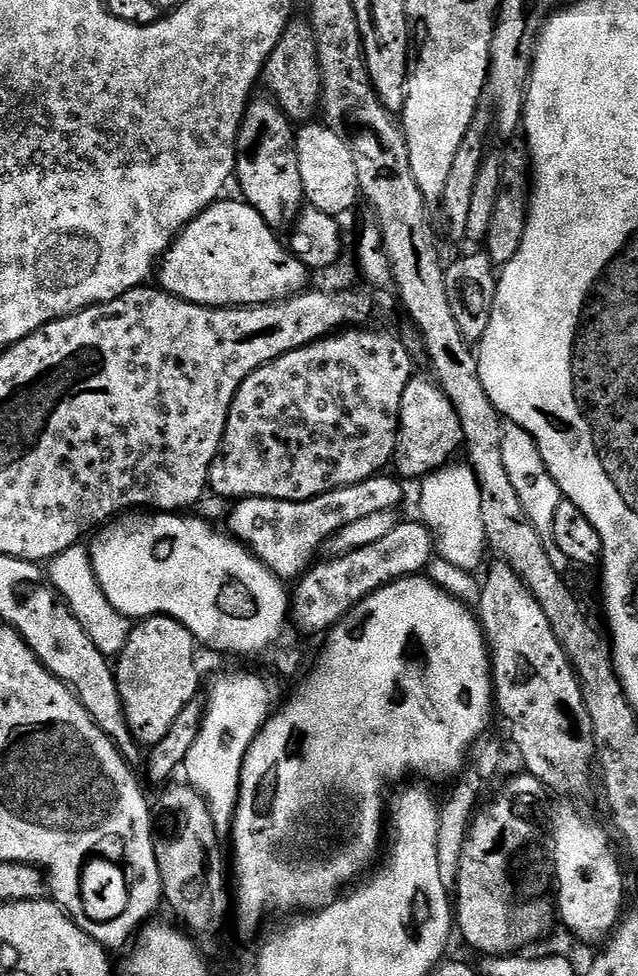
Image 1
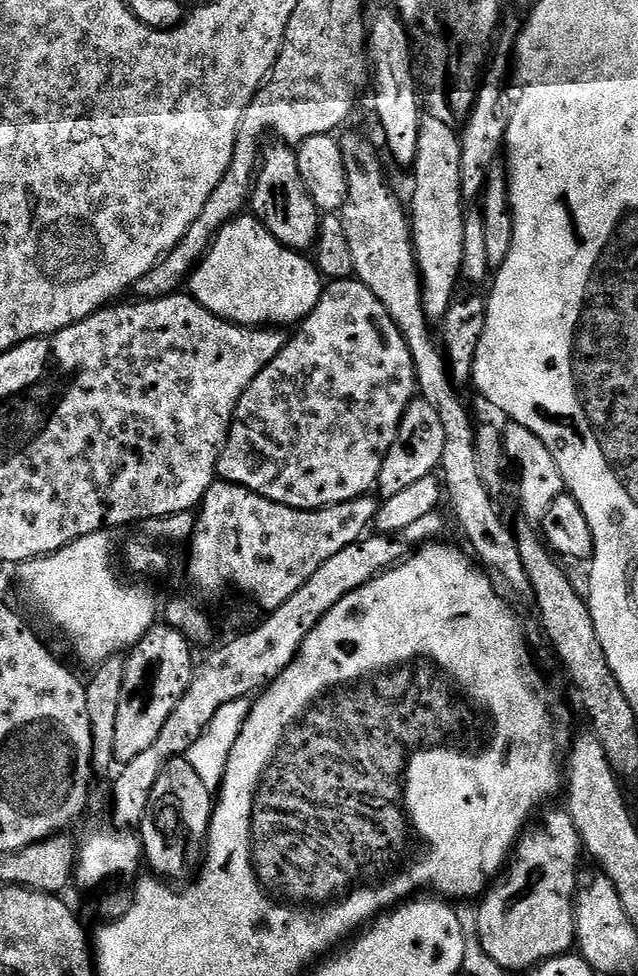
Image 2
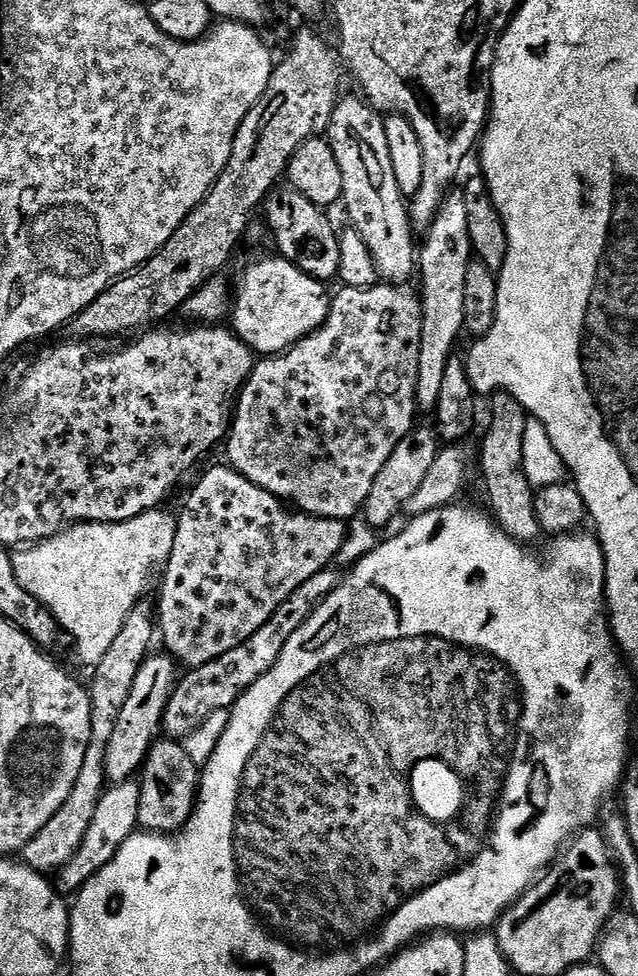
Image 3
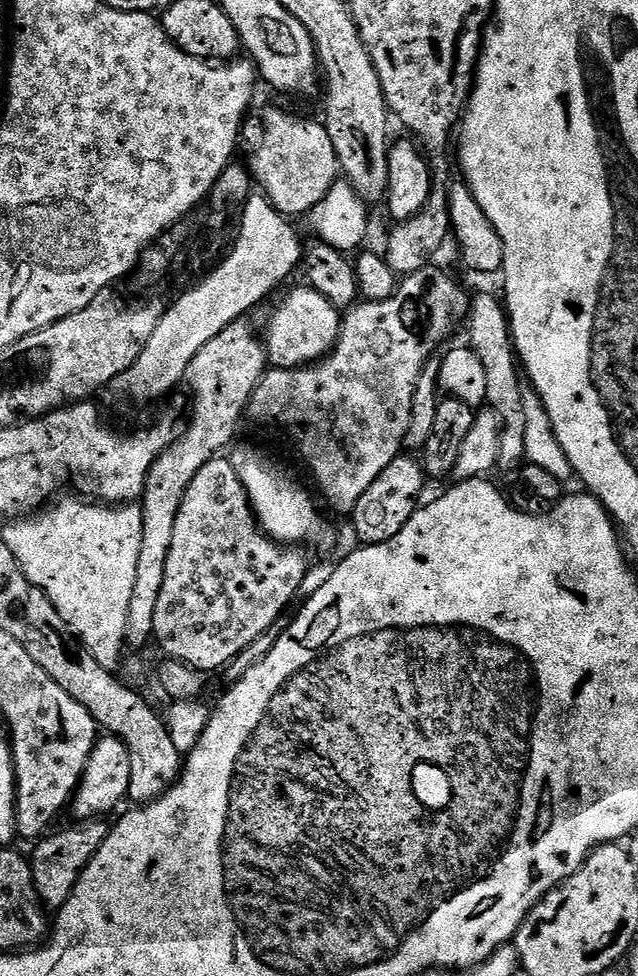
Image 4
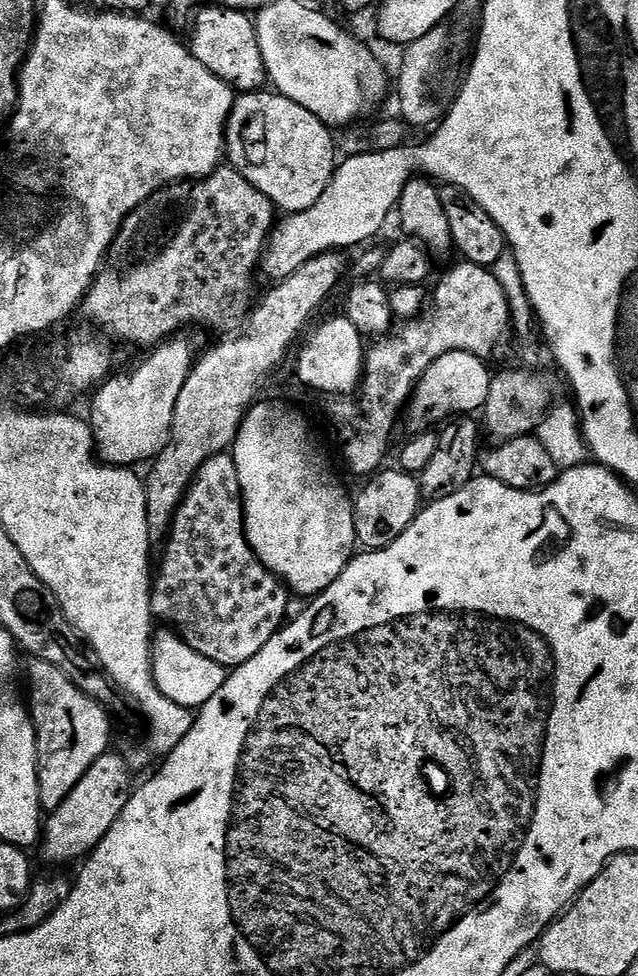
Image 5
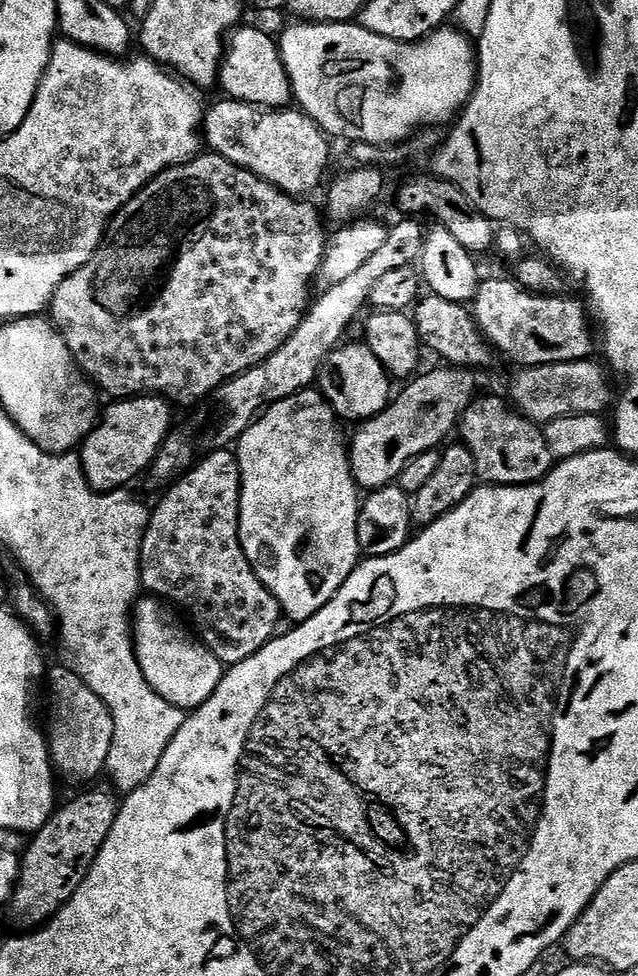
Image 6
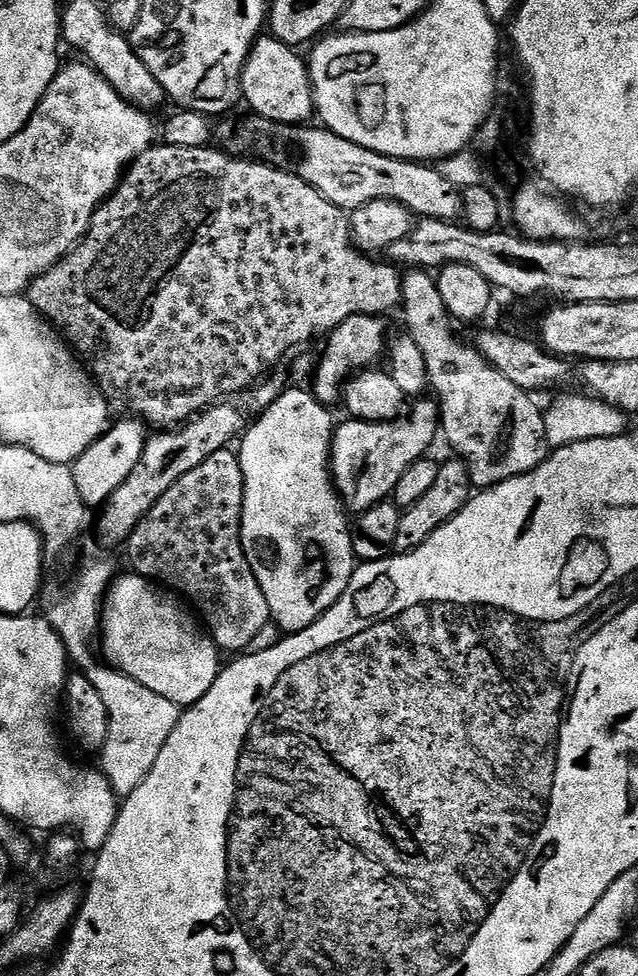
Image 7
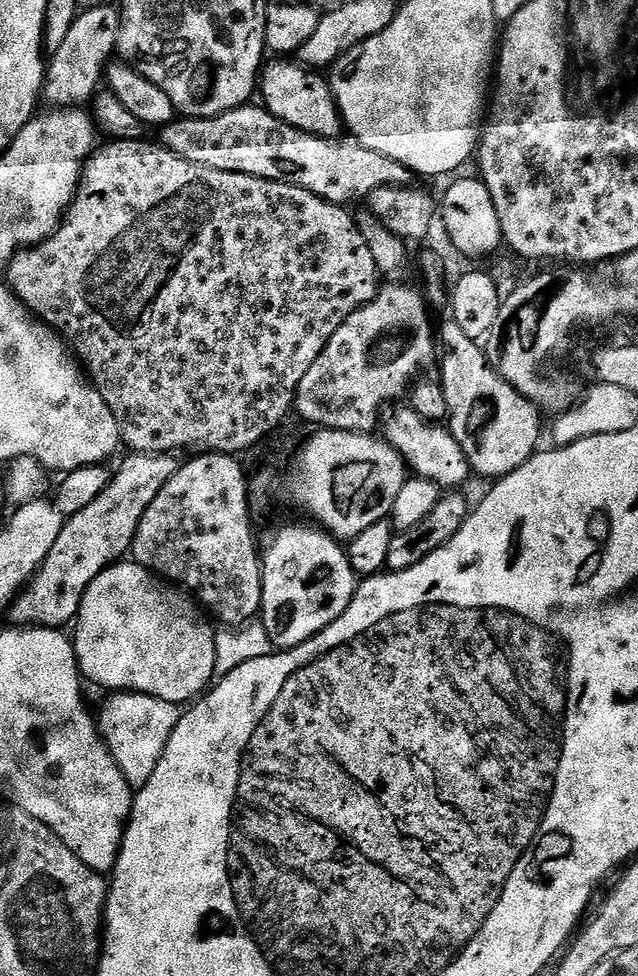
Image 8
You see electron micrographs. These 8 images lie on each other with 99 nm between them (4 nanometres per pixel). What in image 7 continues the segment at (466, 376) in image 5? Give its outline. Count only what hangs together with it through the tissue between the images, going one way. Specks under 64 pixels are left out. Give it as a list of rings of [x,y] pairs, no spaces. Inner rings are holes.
[[[420,398],[415,401],[416,404],[407,409],[403,414],[396,417],[394,420],[385,420],[383,422],[377,422],[374,420],[353,420],[351,418],[345,419],[345,424],[342,423],[335,429],[335,436],[332,440],[332,452],[331,452],[331,473],[332,478],[335,481],[336,491],[339,492],[340,499],[343,500],[344,507],[349,513],[359,514],[364,512],[368,508],[373,508],[376,504],[383,504],[391,497],[392,492],[398,486],[398,478],[402,478],[402,474],[406,474],[406,470],[416,460],[423,460],[429,455],[428,447],[435,442],[436,436],[438,440],[438,433],[441,431],[440,426],[440,405],[435,399],[428,400],[429,398]]]

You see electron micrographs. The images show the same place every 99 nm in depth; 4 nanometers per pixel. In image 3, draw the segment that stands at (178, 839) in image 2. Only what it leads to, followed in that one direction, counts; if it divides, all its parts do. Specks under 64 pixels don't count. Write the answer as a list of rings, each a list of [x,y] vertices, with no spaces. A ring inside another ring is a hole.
[[[167,738],[153,744],[142,769],[140,784],[140,822],[139,827],[146,832],[157,834],[176,834],[187,828],[198,803],[201,769],[196,768],[185,745]]]

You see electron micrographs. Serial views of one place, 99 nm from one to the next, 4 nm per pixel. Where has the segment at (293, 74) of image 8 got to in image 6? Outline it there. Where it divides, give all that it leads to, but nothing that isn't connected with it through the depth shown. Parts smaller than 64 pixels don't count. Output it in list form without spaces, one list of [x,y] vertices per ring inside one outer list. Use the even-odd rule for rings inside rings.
[[[240,26],[231,33],[220,62],[219,87],[225,97],[257,104],[260,108],[287,109],[293,103],[292,83],[280,57],[280,45],[260,28]]]

